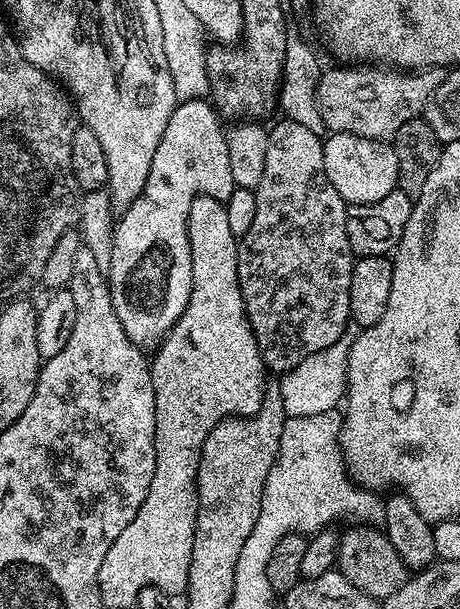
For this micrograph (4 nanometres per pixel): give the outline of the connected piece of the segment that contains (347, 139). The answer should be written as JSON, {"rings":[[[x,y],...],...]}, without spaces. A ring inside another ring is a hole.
{"rings":[[[333,133],[324,141],[326,175],[334,183],[334,191],[348,205],[378,203],[393,193],[398,179],[398,155],[386,141],[375,141],[349,133]]]}

